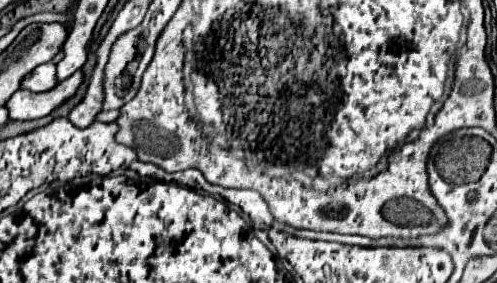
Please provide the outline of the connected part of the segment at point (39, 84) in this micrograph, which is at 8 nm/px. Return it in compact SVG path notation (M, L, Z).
M45 63L41 67L37 67L33 73L27 75L27 79L23 79L23 89L29 89L29 91L37 91L37 93L43 93L43 91L49 91L57 85L57 75L55 75L55 65L53 63Z

